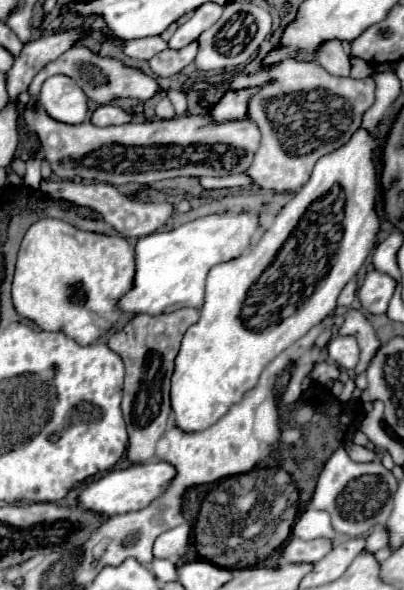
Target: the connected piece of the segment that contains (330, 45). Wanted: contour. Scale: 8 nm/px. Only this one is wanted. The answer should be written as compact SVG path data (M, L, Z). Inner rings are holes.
M327 41L323 43L319 55L317 55L317 63L331 75L337 77L347 77L351 73L351 61L347 57L347 53L343 51L341 41Z

